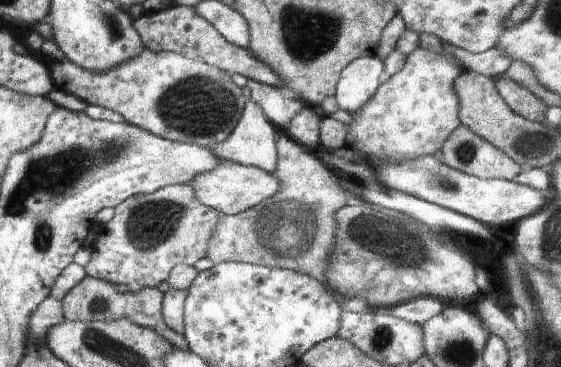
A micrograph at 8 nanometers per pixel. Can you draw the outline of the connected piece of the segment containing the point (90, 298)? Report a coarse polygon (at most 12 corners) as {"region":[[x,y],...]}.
{"region":[[85,277],[64,299],[68,321],[116,321],[158,331],[188,351],[163,322],[163,293],[120,293]]}

